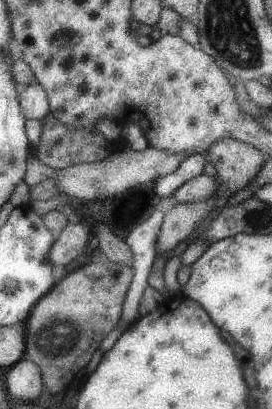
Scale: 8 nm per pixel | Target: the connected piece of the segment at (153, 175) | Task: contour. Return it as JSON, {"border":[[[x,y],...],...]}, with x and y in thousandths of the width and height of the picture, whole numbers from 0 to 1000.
{"border":[[[559,357],[496,372],[460,362],[452,369],[423,372],[408,384],[364,399],[301,399],[257,403],[232,413],[195,413],[158,403],[136,386],[99,394],[96,445],[107,457],[147,450],[154,443],[191,443],[210,467],[232,477],[250,477],[298,489],[349,489],[415,479],[430,469],[467,465],[474,455],[526,450],[526,445],[563,445],[577,435],[596,435],[614,425],[636,423],[665,396],[691,386],[688,374],[621,374],[607,367],[570,364]]]}

